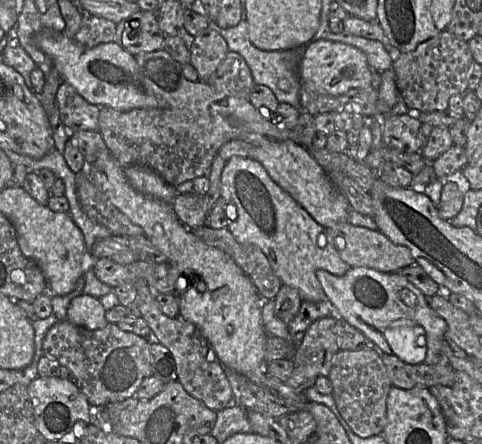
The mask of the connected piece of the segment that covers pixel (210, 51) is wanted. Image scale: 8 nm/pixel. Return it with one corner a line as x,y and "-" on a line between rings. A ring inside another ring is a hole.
207,27
194,37
190,51
190,63
196,69
199,80
207,82
225,59
229,49
223,37

